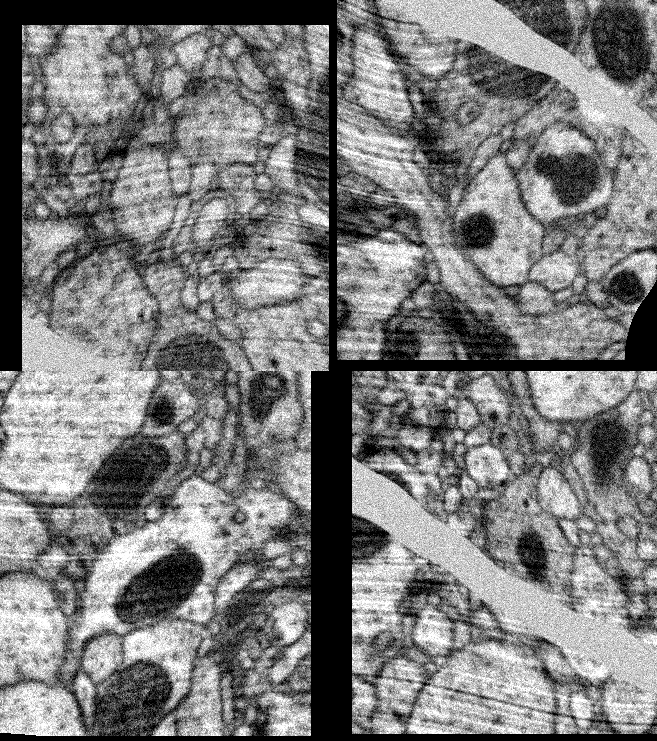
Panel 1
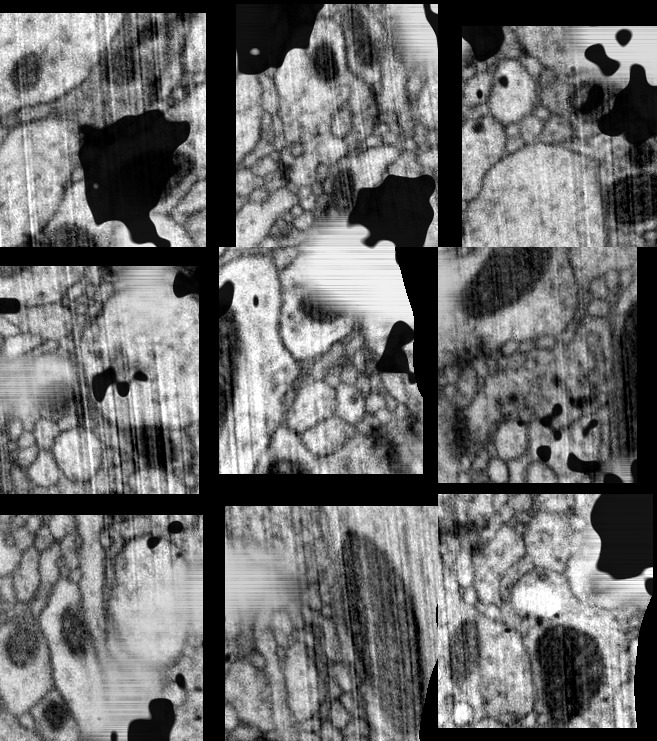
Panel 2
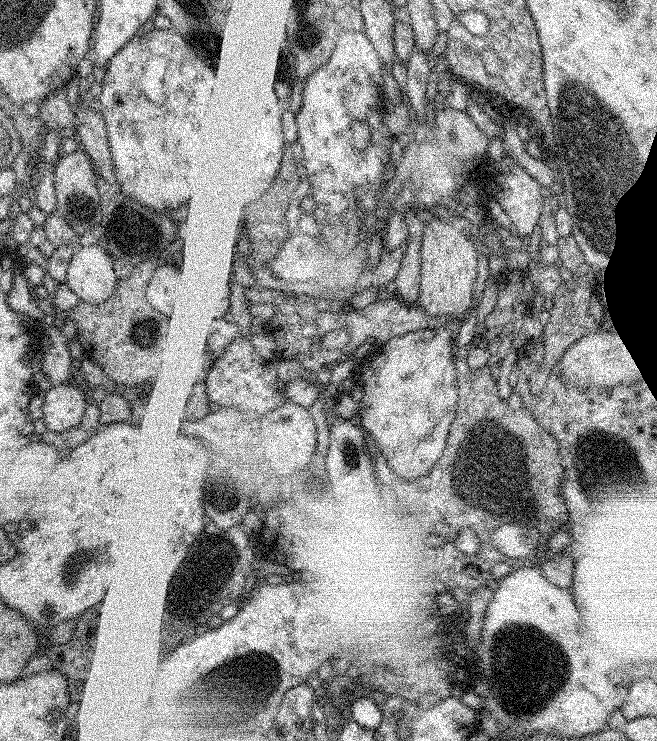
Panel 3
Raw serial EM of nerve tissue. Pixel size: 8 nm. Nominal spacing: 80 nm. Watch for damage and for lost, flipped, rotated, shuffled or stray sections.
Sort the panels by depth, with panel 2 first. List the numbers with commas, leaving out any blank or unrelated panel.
2, 3, 1

